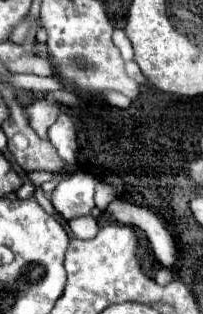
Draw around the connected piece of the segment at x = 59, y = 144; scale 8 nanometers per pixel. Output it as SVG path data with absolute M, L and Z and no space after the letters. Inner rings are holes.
M66 113L60 115L58 121L48 129L48 139L64 161L76 163L76 127Z

